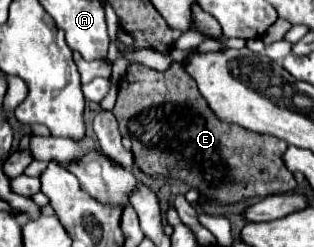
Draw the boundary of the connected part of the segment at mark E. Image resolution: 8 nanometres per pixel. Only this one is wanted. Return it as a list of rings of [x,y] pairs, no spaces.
[[[137,62],[129,64],[119,82],[113,114],[119,122],[119,132],[133,142],[135,164],[153,178],[171,176],[183,180],[197,188],[201,196],[219,204],[287,194],[297,188],[293,174],[281,160],[287,144],[275,136],[255,134],[217,120],[181,62],[173,62],[165,72]]]

